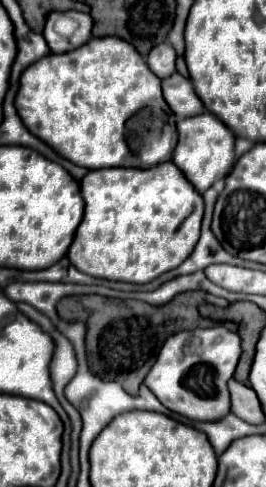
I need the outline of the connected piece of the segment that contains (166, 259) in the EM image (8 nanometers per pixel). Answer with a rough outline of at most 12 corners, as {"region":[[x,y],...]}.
{"region":[[173,162],[89,170],[67,258],[147,284],[201,232],[203,198]]}

